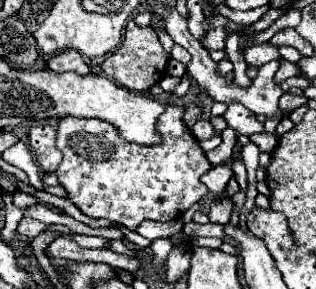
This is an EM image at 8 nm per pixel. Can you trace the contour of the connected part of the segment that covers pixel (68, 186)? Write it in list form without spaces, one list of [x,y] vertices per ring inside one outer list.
[[[167,102],[167,108],[159,118],[159,132],[161,132],[161,144],[139,146],[123,140],[117,128],[105,120],[65,116],[57,126],[57,148],[61,150],[63,160],[55,174],[59,178],[59,184],[67,190],[69,200],[85,216],[107,218],[119,222],[129,230],[135,230],[143,220],[171,222],[181,218],[203,194],[209,192],[199,178],[211,168],[211,162],[207,160],[199,142],[193,138],[191,130],[185,126],[181,106]]]

